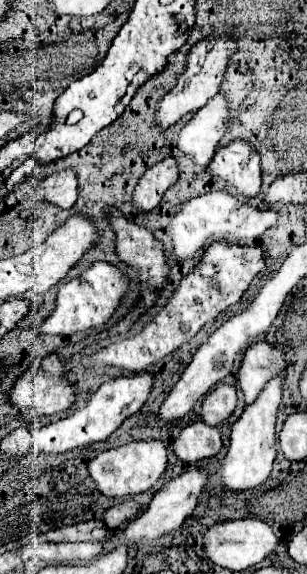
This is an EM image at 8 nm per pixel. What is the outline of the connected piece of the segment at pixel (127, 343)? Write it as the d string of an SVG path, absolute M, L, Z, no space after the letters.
M224 239L214 241L202 255L198 267L188 277L182 279L182 283L178 285L174 297L166 303L166 307L148 325L144 325L144 331L124 341L112 343L96 355L86 357L84 365L86 367L120 365L122 369L130 369L132 373L146 371L154 361L176 351L184 341L194 337L206 323L214 321L230 305L238 303L244 291L248 289L248 285L252 283L252 279L264 269L264 265L266 265L264 253L258 245L248 247L248 245L228 243Z

